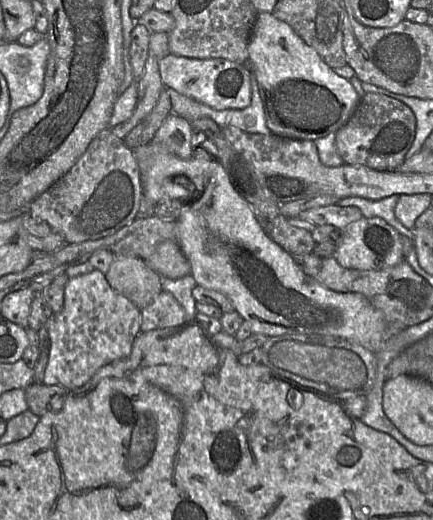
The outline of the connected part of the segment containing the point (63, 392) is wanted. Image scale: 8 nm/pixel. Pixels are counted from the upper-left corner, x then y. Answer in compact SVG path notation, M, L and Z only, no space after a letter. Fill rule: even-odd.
M33 382L25 388L28 409L41 417L47 412L58 412L62 409L69 390L59 385L45 385Z

